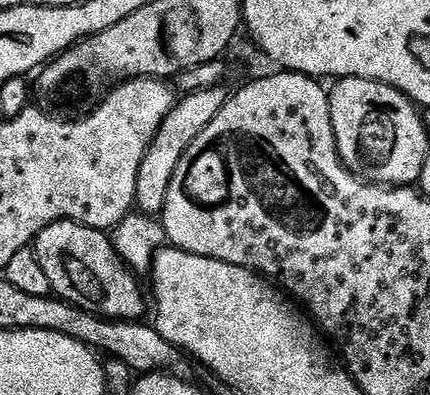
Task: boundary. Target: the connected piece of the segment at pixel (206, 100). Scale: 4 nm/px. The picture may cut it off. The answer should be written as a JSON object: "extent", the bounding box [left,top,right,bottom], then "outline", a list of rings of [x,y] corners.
{"extent":[136,85,228,217],"outline":[[[222,85],[205,87],[203,91],[183,94],[175,102],[168,117],[164,117],[156,137],[150,142],[150,148],[144,155],[144,161],[136,179],[136,205],[141,212],[154,217],[166,208],[172,179],[176,177],[176,169],[180,165],[184,153],[188,153],[192,141],[196,141],[196,137],[200,137],[200,133],[204,133],[204,129],[208,129],[208,125],[212,125],[212,121],[216,121],[216,113],[220,113],[220,109],[224,109],[228,98],[228,91],[225,91],[224,88],[225,86]]]}

